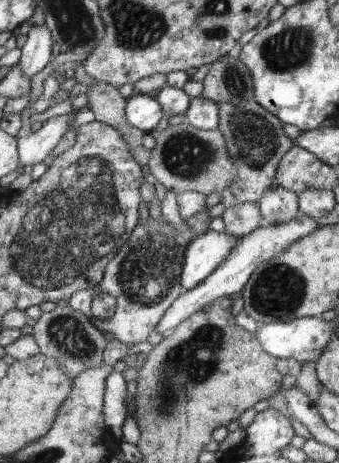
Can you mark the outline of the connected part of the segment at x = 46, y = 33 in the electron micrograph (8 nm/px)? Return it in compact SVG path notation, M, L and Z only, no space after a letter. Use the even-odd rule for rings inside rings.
M46 25L33 27L29 31L18 63L27 80L31 81L34 75L37 75L55 59L52 43L52 36Z

